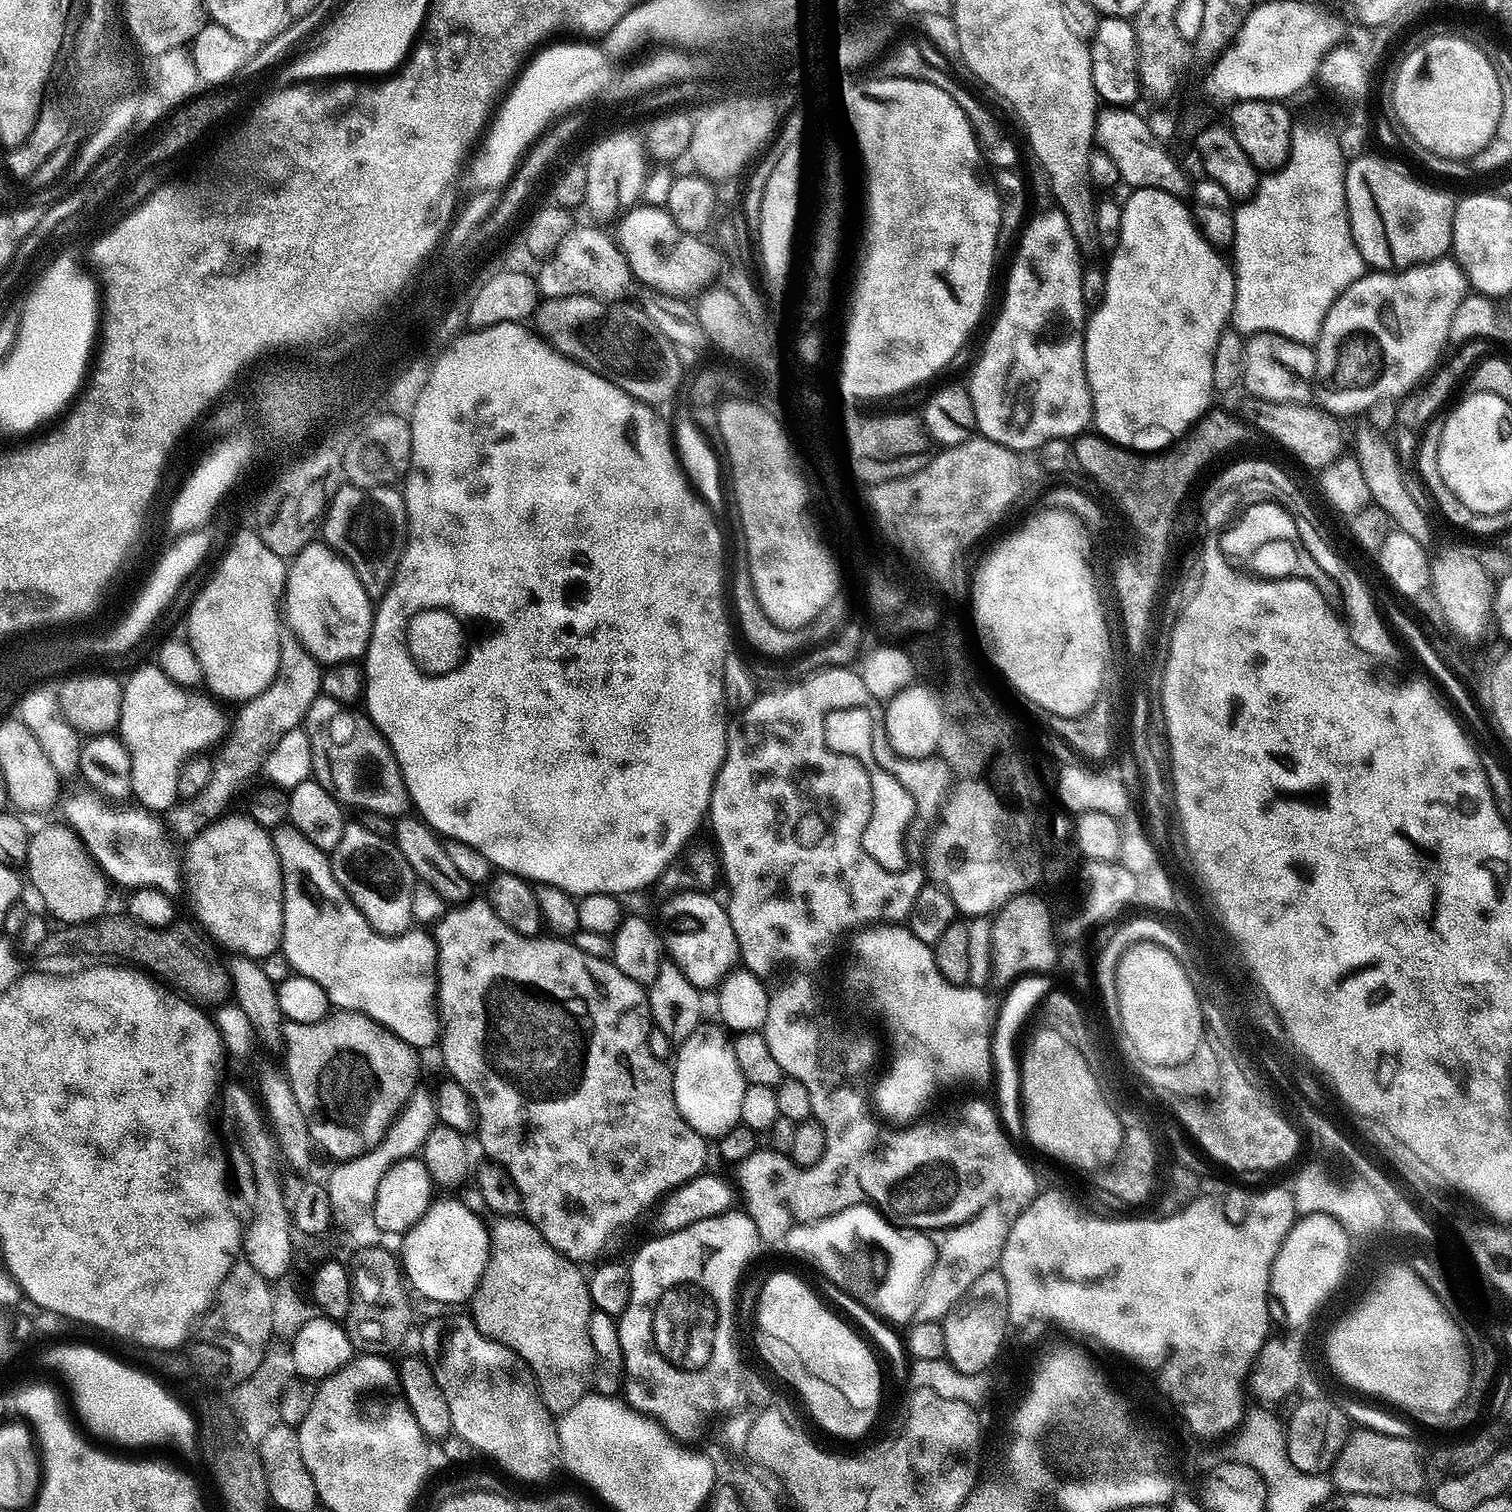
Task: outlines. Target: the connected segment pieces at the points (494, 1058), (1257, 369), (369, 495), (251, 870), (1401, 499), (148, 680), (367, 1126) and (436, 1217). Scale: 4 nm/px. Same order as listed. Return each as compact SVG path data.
M469 898L463 904L457 904L449 907L447 912L440 920L435 922L431 929L430 935L436 944L436 1011L440 1018L440 1039L438 1041L438 1049L440 1048L440 1056L444 1059L444 1068L451 1079L458 1082L458 1086L462 1086L462 1090L466 1090L466 1094L472 1100L472 1106L476 1109L476 1126L474 1129L475 1135L480 1135L480 1144L484 1147L484 1152L489 1161L493 1164L500 1164L504 1168L506 1174L510 1176L514 1182L514 1186L518 1186L518 1194L522 1198L523 1215L536 1227L542 1234L545 1242L553 1248L554 1251L560 1252L568 1260L577 1262L585 1262L584 1260L592 1260L596 1262L601 1259L600 1256L608 1248L608 1243L623 1230L627 1224L632 1224L648 1207L659 1205L661 1199L668 1195L676 1188L680 1188L686 1182L690 1182L696 1176L701 1175L705 1171L704 1163L708 1160L708 1152L710 1156L710 1144L703 1136L690 1127L682 1118L682 1114L678 1110L678 1106L674 1102L674 1086L672 1085L672 1069L667 1063L658 1058L654 1058L654 1054L650 1054L650 1046L648 1045L648 1033L650 1031L650 1013L648 1011L648 993L645 985L634 982L634 978L626 978L626 974L622 974L622 970L618 970L618 966L612 964L611 959L605 957L595 957L591 954L583 953L571 939L557 938L551 934L541 934L539 936L523 936L518 934L518 930L510 930L510 926L506 926L506 922L502 922L502 918L498 918L498 914L494 914L494 910L488 905L487 899Z
M1260 332L1246 341L1246 362L1243 363L1243 391L1254 396L1253 399L1273 404L1309 405L1314 398L1314 379L1316 374L1315 349L1307 344L1296 343L1282 338L1273 332Z
M341 483L324 513L322 536L325 541L334 542L336 551L347 560L354 574L358 574L358 582L362 582L362 590L366 590L368 597L374 602L380 601L392 584L408 539L408 515L403 491L396 486L360 488L357 484Z
M225 815L207 825L197 836L191 837L188 864L186 860L186 888L192 891L196 914L208 927L208 934L217 945L225 944L229 953L263 961L265 956L281 951L284 887L280 859L272 845L269 829L263 828L251 815L232 815Z
M1362 424L1362 427L1354 434L1352 454L1362 469L1362 478L1365 479L1366 486L1369 487L1372 504L1384 510L1391 525L1397 531L1409 534L1410 538L1414 538L1420 545L1427 547L1431 545L1432 528L1421 506L1404 484L1400 472L1402 466L1399 456L1396 454L1393 443L1389 443L1386 439L1388 438L1385 435L1377 432L1371 425Z
M152 662L142 665L129 680L125 679L123 686L124 702L118 735L132 755L132 796L140 799L137 800L139 805L149 812L164 814L175 808L181 799L179 782L185 764L195 754L207 753L207 748L215 749L225 739L230 720L224 717L219 708L221 705L211 695L203 696L203 691L192 691L175 684L163 669Z
M332 1010L318 1022L309 1024L287 1021L282 1055L282 1067L294 1090L298 1110L302 1110L302 1118L306 1118L313 1145L333 1156L336 1162L358 1158L370 1151L418 1088L416 1075L420 1072L420 1060L416 1057L419 1056L417 1049L361 1012Z
M433 1199L426 1214L422 1214L418 1222L414 1222L409 1232L403 1233L404 1245L398 1251L398 1259L411 1291L415 1295L417 1292L418 1295L433 1300L436 1304L467 1305L478 1290L478 1282L486 1270L486 1262L492 1249L488 1229L489 1225L480 1221L479 1214L471 1212L462 1201Z

